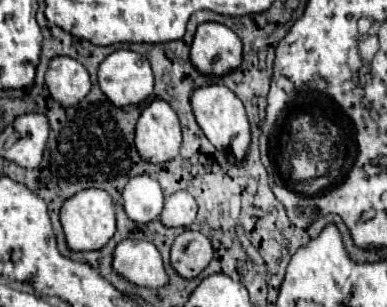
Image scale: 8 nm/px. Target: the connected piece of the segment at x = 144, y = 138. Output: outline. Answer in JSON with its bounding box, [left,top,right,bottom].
[135,99,181,163]

